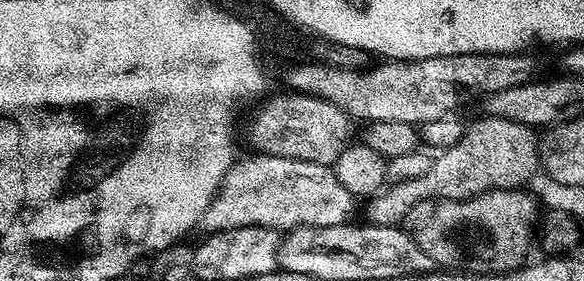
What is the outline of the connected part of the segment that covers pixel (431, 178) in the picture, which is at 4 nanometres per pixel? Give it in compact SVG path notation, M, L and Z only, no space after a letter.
M484 117L478 122L470 121L459 144L451 144L451 148L440 151L424 176L386 185L372 195L367 202L368 221L374 226L396 226L404 223L407 212L411 212L411 208L420 202L461 202L492 190L520 190L529 184L539 170L538 131L515 120Z

